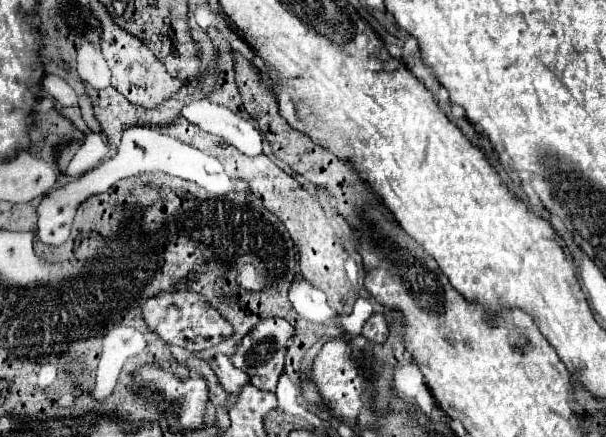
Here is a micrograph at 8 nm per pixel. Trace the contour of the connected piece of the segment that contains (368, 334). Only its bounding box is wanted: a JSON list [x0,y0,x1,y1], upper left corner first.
[360,314,388,342]

